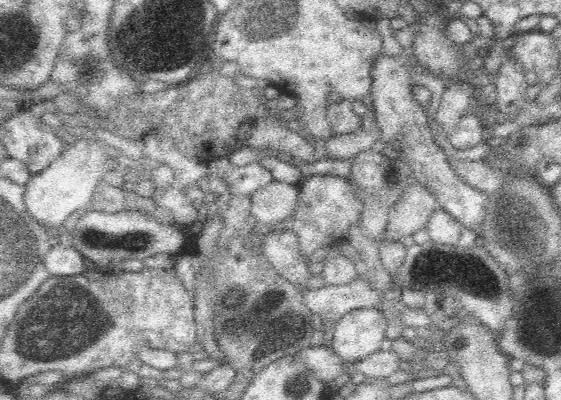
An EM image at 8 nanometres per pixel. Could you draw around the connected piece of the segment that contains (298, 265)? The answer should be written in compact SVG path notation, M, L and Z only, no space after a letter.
M279 231L269 235L264 241L263 248L260 252L265 260L278 270L277 274L288 280L292 285L304 288L306 290L309 279L313 277L308 268L308 260L302 257L299 252L299 241L297 235L291 231Z

